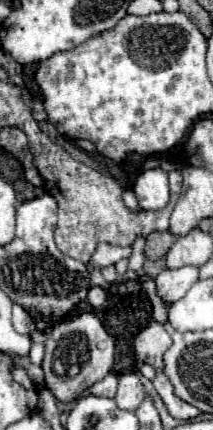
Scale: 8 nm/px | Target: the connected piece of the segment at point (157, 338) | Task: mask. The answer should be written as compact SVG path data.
M150 322L136 338L134 338L134 354L140 362L154 366L156 370L164 368L162 356L170 348L172 338L164 324Z

